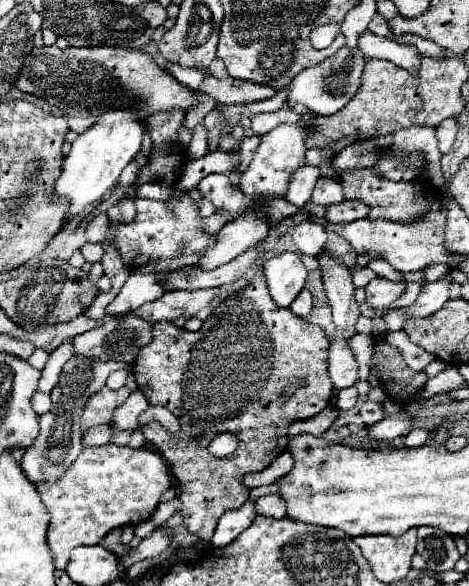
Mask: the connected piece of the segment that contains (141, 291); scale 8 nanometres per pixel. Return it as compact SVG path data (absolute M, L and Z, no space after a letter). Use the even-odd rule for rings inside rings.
M130 275L118 297L106 307L108 315L122 315L138 309L142 303L156 301L166 293L166 277L160 275Z

